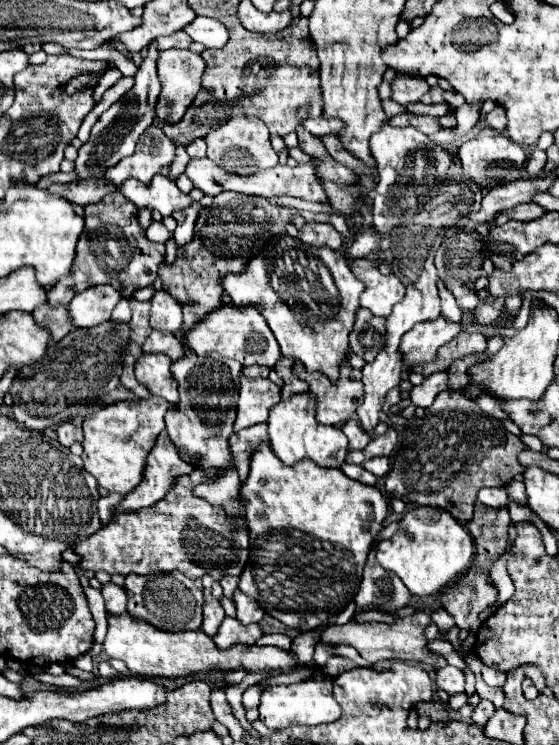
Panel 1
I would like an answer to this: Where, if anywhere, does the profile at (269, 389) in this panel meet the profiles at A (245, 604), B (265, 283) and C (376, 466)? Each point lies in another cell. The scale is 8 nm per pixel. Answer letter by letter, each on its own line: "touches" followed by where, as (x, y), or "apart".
A: apart
B: apart
C: apart

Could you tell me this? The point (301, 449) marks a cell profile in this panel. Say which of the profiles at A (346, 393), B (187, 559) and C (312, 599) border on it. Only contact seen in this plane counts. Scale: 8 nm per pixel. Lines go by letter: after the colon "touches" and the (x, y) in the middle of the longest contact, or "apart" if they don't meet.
A: touches (315, 413)
B: apart
C: touches (301, 460)

